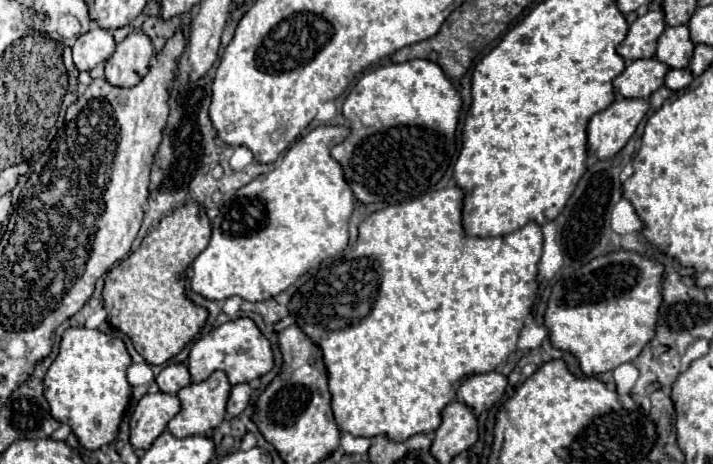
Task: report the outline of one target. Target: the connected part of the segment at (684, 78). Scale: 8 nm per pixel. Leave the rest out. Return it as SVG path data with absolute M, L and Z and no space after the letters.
M682 68L682 70L670 70L668 74L666 74L666 86L670 88L670 90L674 90L674 92L682 92L682 90L686 90L688 86L690 86L690 80L692 80L694 76L692 76L692 72L688 70L688 68Z

